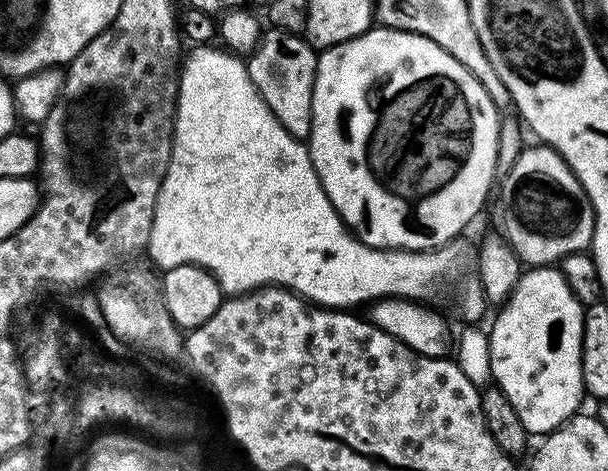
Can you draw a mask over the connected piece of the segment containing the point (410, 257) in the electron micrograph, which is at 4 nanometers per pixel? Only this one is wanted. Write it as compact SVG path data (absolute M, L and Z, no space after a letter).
M194 47L194 52L184 57L183 67L179 72L177 114L173 121L173 149L167 166L167 174L163 178L163 186L159 190L147 249L147 256L154 260L152 263L161 270L184 264L197 264L201 268L206 268L221 283L221 291L225 294L244 294L266 286L280 286L297 293L302 300L307 300L314 306L338 310L353 310L356 309L356 304L366 303L365 305L368 305L370 302L386 298L404 298L414 302L425 302L428 301L428 296L435 295L437 288L433 284L447 279L457 268L456 247L458 245L450 242L444 248L435 248L427 252L408 252L402 248L372 248L357 239L349 231L349 227L342 222L331 198L327 198L319 182L319 174L315 170L313 159L309 156L308 147L302 141L295 139L274 118L269 107L263 102L263 98L255 90L249 77L246 61L228 50L213 47Z

